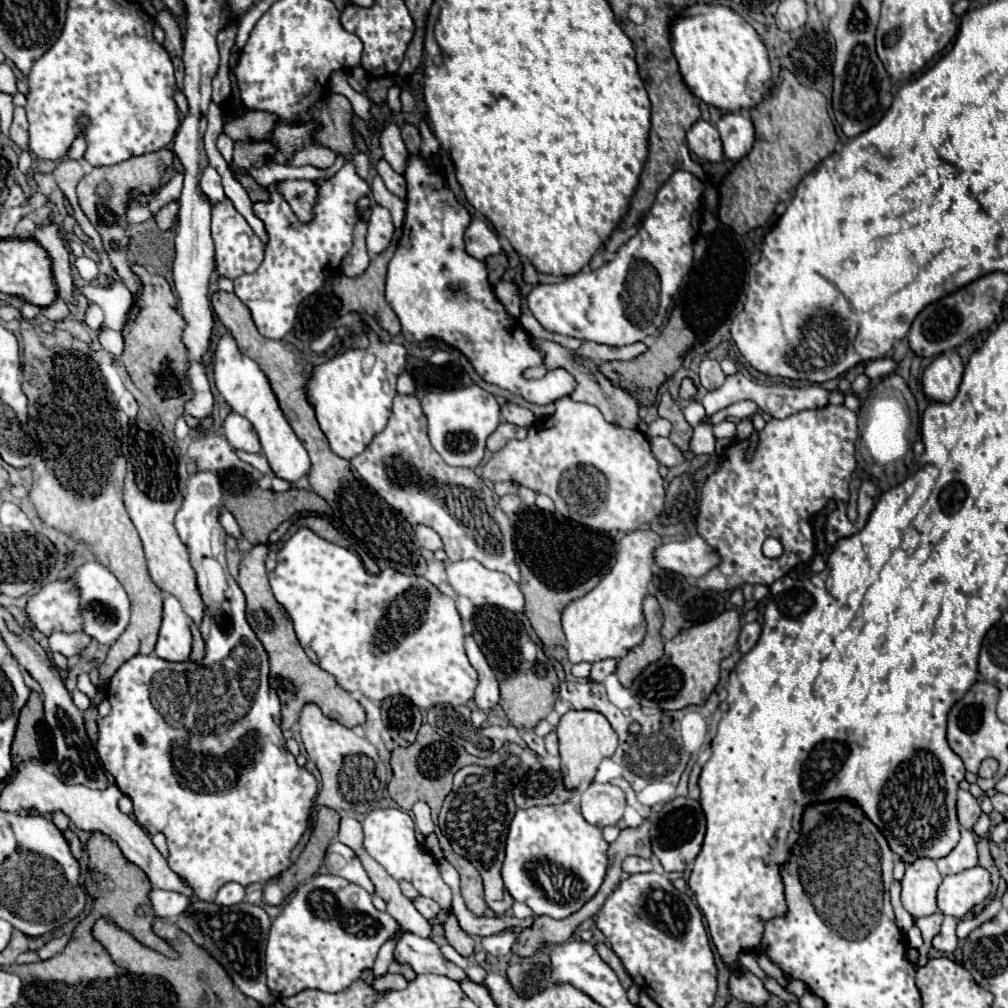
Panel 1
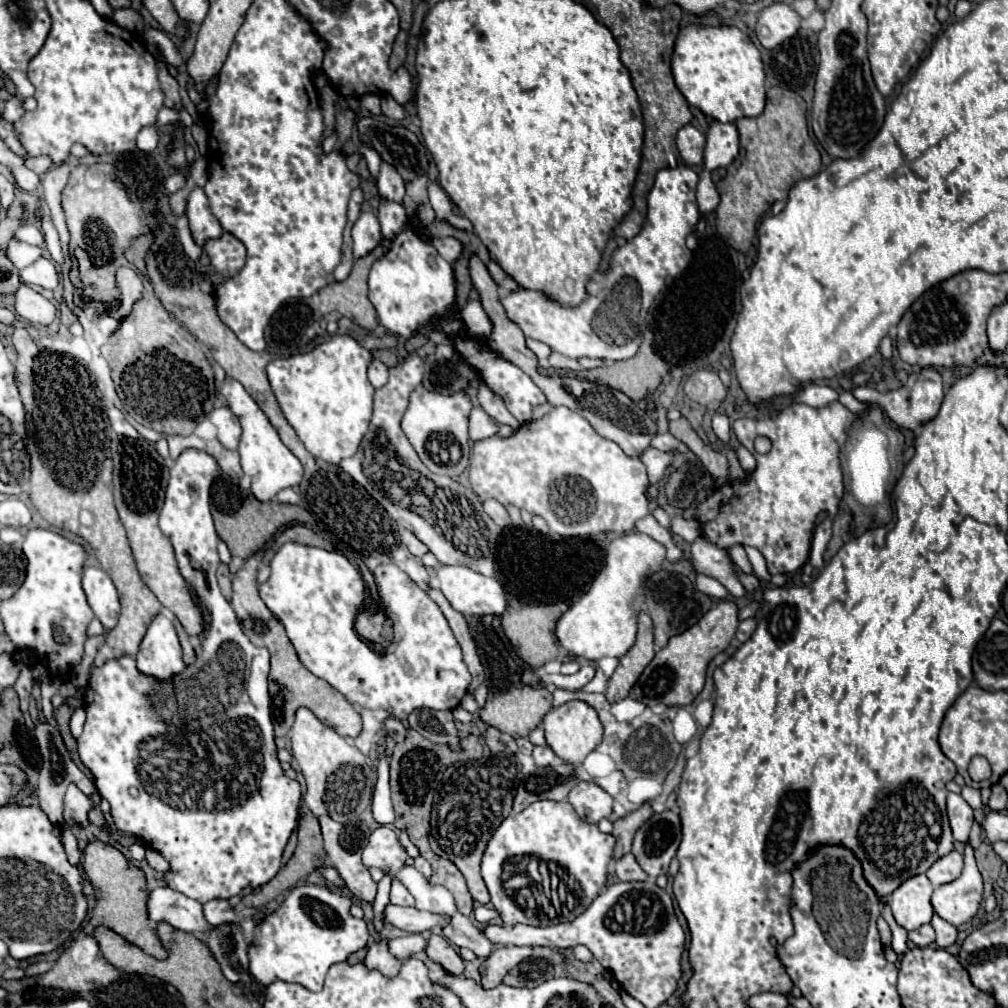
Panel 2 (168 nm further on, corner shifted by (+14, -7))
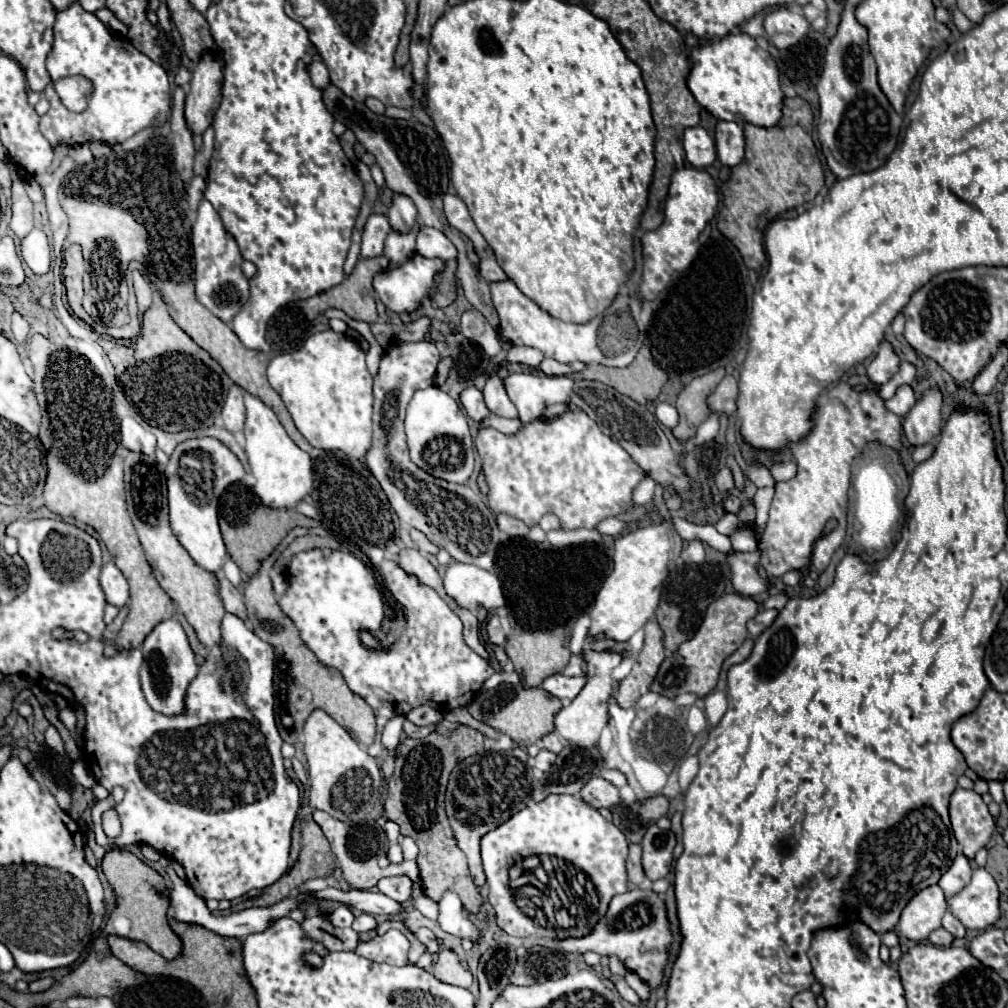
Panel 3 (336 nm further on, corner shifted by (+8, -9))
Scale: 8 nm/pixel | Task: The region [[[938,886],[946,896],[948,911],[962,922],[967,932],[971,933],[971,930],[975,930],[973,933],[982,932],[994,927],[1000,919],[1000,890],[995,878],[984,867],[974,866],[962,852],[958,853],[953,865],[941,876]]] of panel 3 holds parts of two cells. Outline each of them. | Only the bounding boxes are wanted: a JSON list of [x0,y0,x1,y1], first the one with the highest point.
[[938,852,973,898],[946,866,1000,932]]

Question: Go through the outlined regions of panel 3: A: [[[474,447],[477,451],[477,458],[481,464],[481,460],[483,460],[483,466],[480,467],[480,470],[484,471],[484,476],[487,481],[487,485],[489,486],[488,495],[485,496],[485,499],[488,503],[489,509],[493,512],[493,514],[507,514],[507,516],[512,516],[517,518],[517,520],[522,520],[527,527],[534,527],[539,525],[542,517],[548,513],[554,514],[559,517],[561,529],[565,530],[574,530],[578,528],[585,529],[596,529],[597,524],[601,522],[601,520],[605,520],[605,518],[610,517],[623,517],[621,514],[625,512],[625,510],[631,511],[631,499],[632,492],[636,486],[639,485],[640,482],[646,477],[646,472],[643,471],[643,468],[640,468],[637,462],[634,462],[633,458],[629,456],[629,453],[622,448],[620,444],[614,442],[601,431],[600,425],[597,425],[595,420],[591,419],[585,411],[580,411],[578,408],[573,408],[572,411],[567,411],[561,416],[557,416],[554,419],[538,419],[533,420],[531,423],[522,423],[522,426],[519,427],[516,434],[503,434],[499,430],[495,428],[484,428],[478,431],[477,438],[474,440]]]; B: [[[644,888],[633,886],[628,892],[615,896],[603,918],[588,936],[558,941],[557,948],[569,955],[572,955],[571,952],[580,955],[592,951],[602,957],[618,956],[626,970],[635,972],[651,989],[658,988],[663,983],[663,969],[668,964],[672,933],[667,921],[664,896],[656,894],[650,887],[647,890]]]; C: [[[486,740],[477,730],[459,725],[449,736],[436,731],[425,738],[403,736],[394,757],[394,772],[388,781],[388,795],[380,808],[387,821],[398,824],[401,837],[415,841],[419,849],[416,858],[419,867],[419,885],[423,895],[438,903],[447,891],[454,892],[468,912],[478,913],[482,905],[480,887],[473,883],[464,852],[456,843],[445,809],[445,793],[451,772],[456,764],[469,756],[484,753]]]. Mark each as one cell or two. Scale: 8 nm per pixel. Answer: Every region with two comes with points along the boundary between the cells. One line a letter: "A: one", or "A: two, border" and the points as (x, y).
A: one
B: one
C: one

